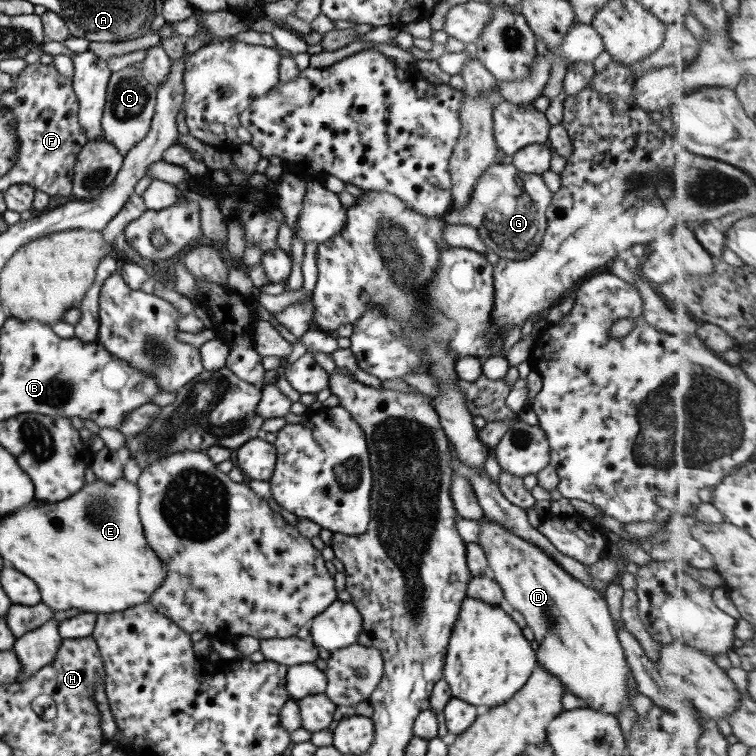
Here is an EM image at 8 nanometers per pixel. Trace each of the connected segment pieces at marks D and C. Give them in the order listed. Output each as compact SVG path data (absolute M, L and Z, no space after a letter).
M482 517L477 544L483 549L490 578L503 589L503 597L513 610L523 615L537 649L536 665L546 669L564 688L579 698L586 708L615 719L630 707L628 673L623 649L597 590L571 578L545 550L533 546L493 520Z
M128 66L110 73L100 125L104 140L111 142L122 157L147 134L155 103L156 86L149 84L139 69Z

